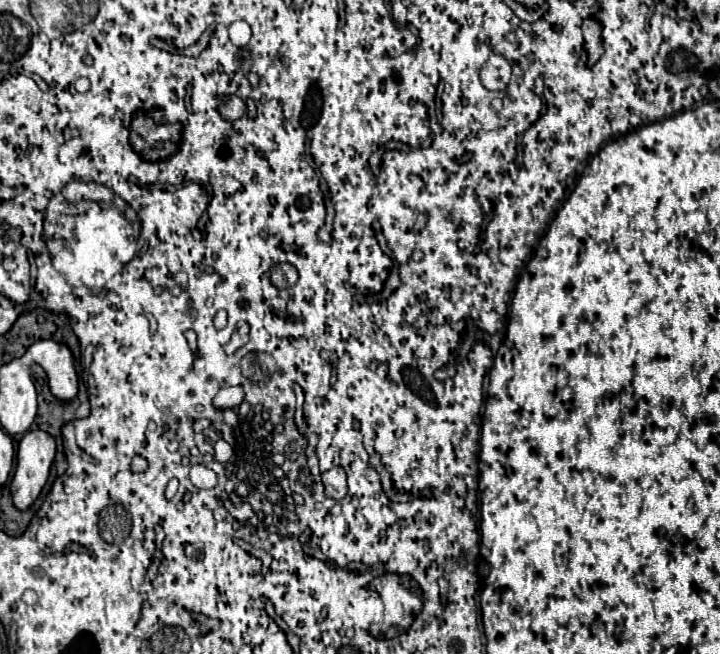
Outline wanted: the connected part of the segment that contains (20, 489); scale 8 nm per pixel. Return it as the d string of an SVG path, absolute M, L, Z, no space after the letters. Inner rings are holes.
M27 431L19 441L17 467L11 479L11 497L17 509L27 509L47 483L55 459L55 439L43 431Z

